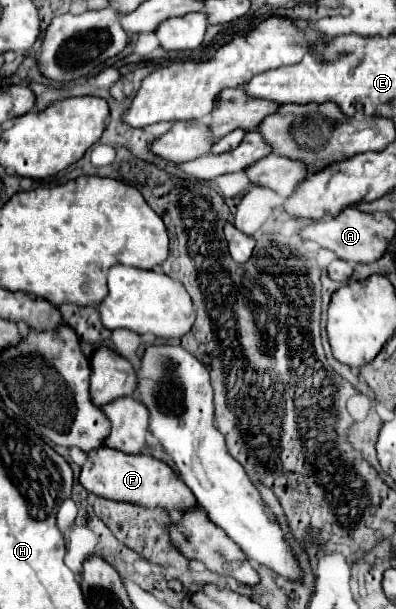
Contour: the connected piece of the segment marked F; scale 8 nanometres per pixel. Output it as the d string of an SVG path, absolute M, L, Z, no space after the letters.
M100 446L100 450L92 450L88 454L88 460L80 472L80 484L96 496L104 496L116 502L132 502L144 508L164 508L168 512L170 510L184 512L198 506L192 490L188 490L188 486L166 462L146 454L124 454L108 446Z

